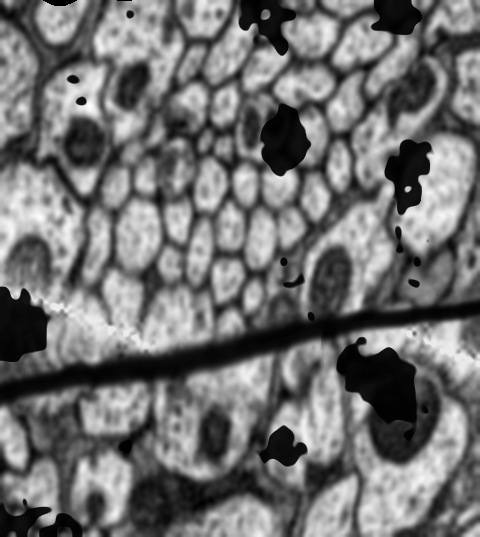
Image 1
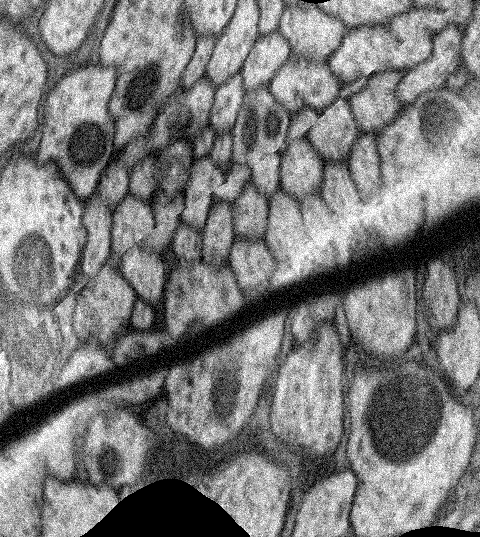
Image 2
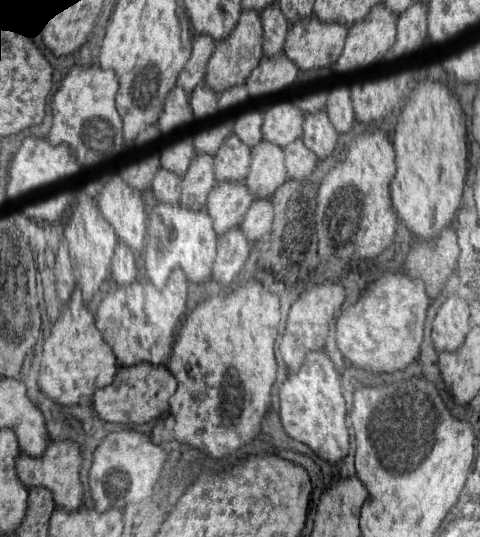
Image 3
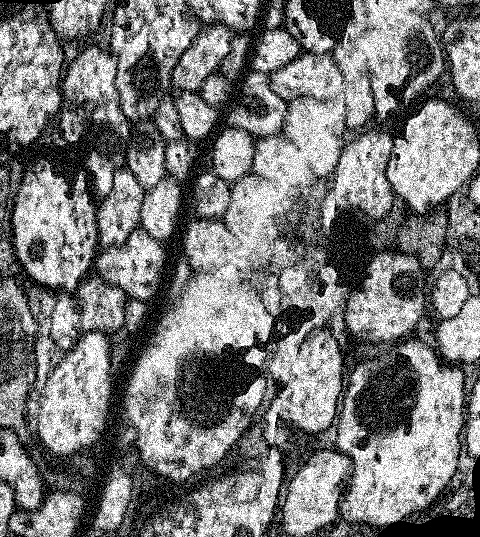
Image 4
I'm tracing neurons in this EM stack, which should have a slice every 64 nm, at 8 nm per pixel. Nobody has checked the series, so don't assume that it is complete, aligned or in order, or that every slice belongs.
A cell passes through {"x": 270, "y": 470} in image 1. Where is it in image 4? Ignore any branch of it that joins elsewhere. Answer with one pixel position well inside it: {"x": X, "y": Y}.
{"x": 305, "y": 394}

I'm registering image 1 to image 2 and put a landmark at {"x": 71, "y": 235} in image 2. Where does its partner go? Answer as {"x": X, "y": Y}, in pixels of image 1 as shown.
{"x": 71, "y": 237}

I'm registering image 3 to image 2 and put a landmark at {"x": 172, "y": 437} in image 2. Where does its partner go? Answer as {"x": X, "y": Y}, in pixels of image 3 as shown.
{"x": 179, "y": 449}

